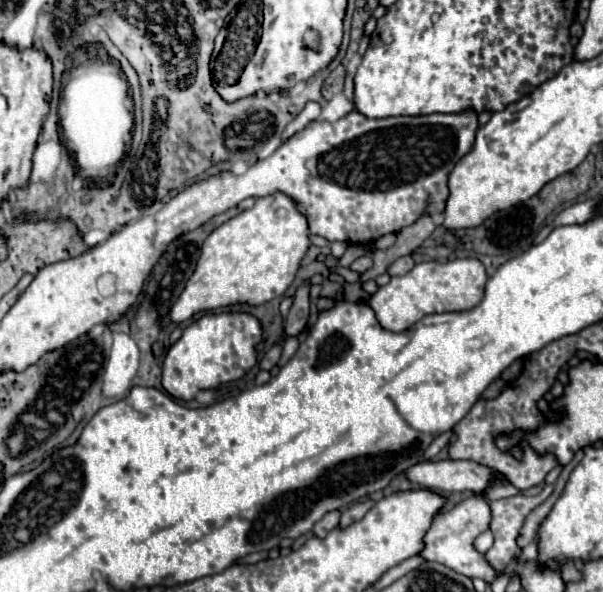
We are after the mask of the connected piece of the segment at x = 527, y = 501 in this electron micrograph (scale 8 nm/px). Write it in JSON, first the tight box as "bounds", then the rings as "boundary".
{"bounds":[485,485,553,571],"boundary":[[[545,485],[539,495],[517,495],[517,497],[489,501],[489,509],[491,509],[489,529],[495,541],[493,547],[485,553],[487,563],[503,571],[511,561],[517,561],[521,557],[517,537],[523,527],[523,521],[551,493],[553,493],[553,485]]]}

